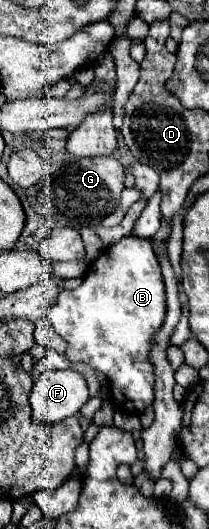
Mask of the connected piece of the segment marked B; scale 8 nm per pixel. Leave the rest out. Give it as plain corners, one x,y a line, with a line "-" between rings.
127,235
99,255
77,289
59,293
47,317
69,343
65,357
101,369
109,379
115,407
135,411
153,403
155,377
147,361
147,349
151,349
151,333
163,323
163,313
163,277
151,241

